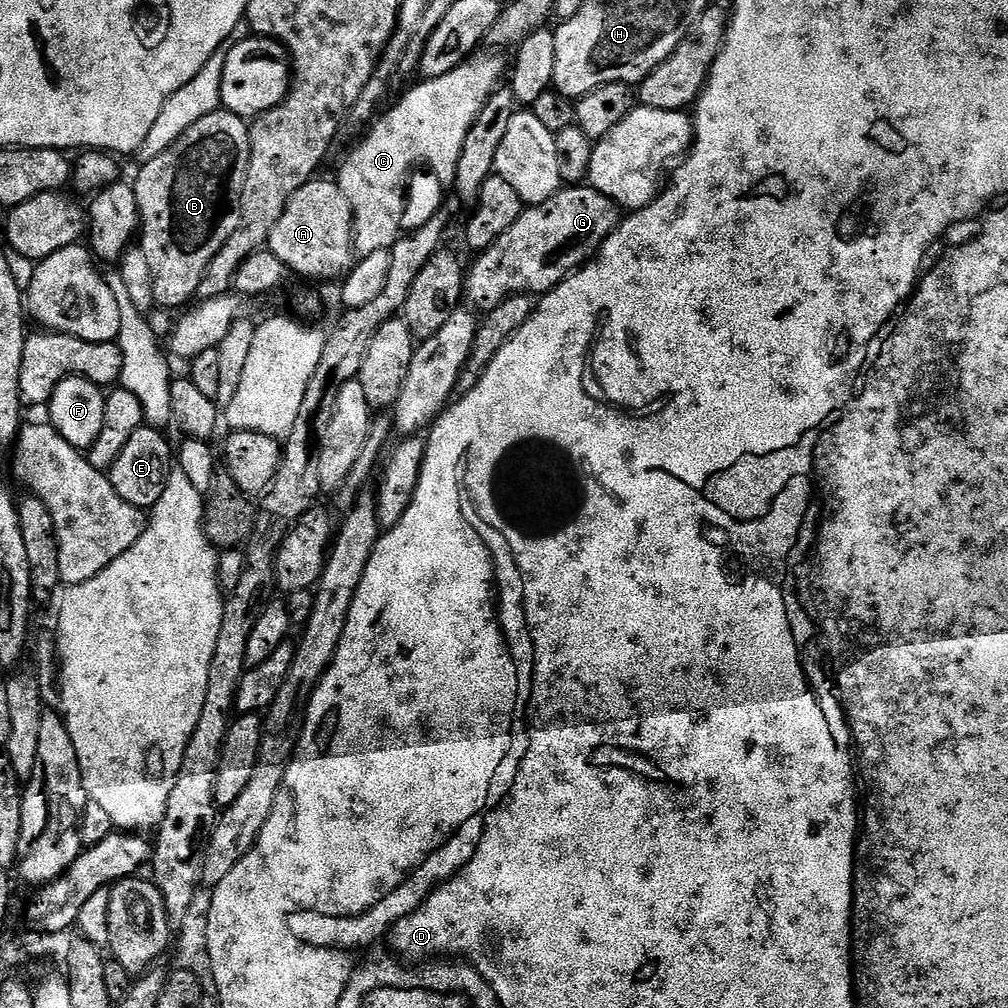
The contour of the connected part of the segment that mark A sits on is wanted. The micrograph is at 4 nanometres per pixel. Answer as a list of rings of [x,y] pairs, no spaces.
[[[313,178],[295,192],[274,230],[270,230],[270,238],[266,245],[267,251],[272,252],[282,261],[289,273],[300,276],[310,276],[314,280],[332,280],[343,277],[352,271],[358,260],[356,242],[354,239],[354,221],[352,218],[352,207],[348,199],[342,194],[339,183],[328,180]]]

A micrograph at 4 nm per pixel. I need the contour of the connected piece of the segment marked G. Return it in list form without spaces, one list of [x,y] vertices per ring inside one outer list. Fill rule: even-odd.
[[[564,186],[546,202],[525,207],[518,222],[499,236],[489,248],[483,249],[480,256],[467,269],[464,281],[464,296],[467,303],[477,313],[493,312],[510,294],[543,294],[559,286],[569,274],[584,267],[604,245],[604,239],[614,231],[622,219],[621,209],[615,200],[606,198],[591,186]]]

